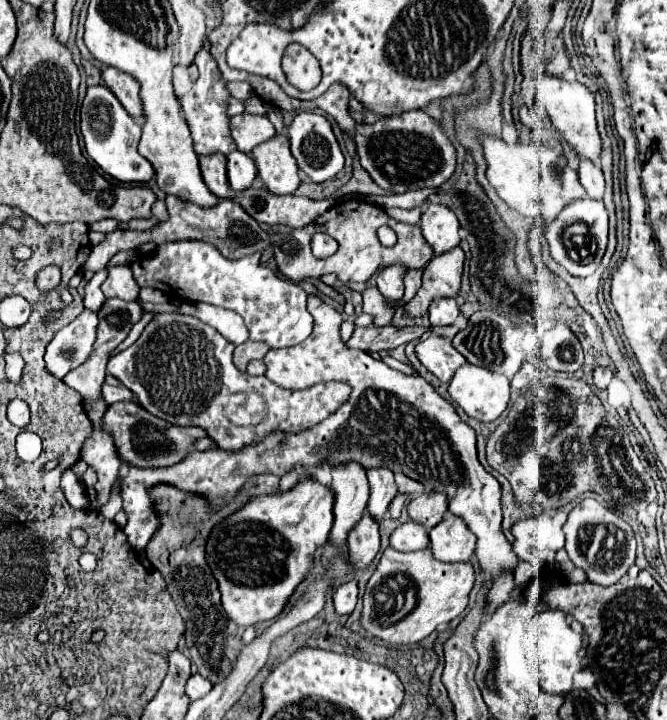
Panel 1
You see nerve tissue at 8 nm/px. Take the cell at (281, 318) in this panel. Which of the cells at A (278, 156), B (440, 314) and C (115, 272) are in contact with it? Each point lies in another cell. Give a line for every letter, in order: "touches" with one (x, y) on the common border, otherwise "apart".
A: apart
B: apart
C: touches (134, 278)

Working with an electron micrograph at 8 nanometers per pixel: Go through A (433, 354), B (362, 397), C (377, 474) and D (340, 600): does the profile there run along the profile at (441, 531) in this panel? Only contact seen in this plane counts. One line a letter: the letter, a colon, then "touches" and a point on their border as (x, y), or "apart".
A: apart
B: touches (467, 527)
C: apart
D: apart

